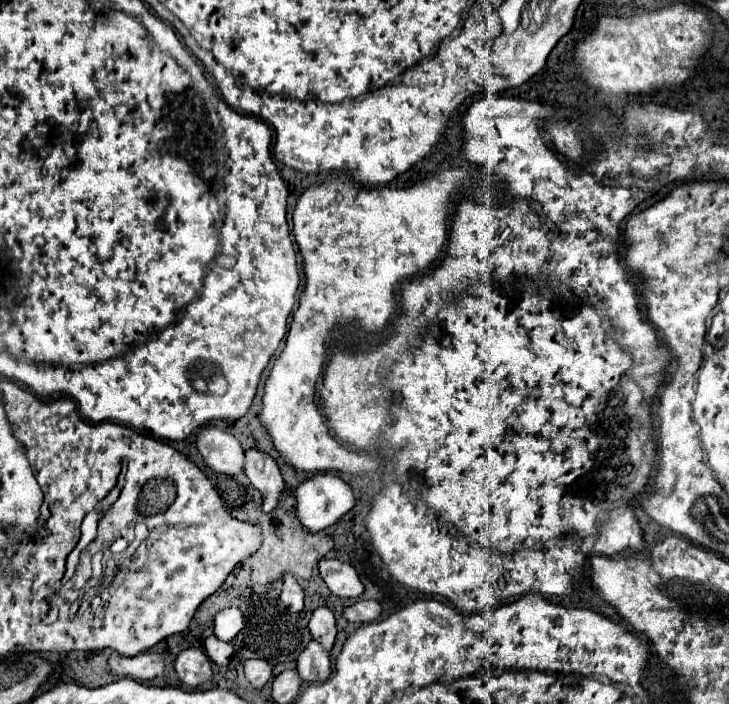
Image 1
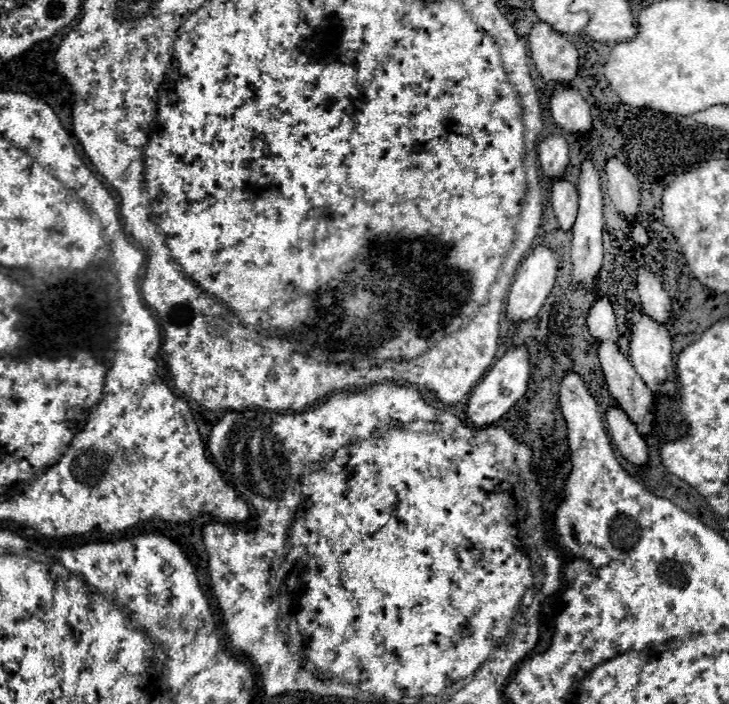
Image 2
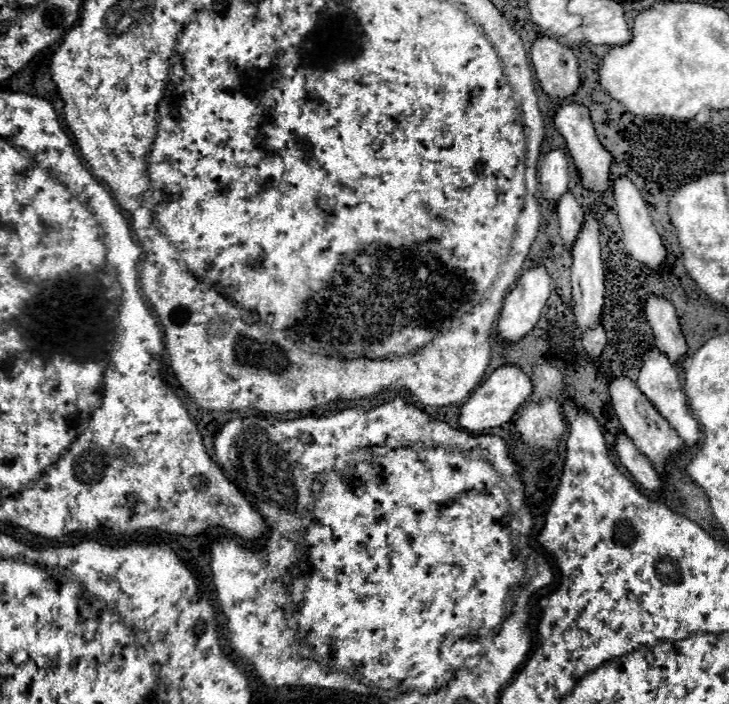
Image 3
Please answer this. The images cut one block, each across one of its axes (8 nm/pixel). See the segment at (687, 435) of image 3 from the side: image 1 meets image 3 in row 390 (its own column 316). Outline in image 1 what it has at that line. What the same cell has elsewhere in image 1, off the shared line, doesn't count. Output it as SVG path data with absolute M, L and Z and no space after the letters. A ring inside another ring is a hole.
M312 640L306 646L306 650L298 656L296 670L298 670L298 676L308 684L326 680L332 672L328 650L324 650L316 640Z

